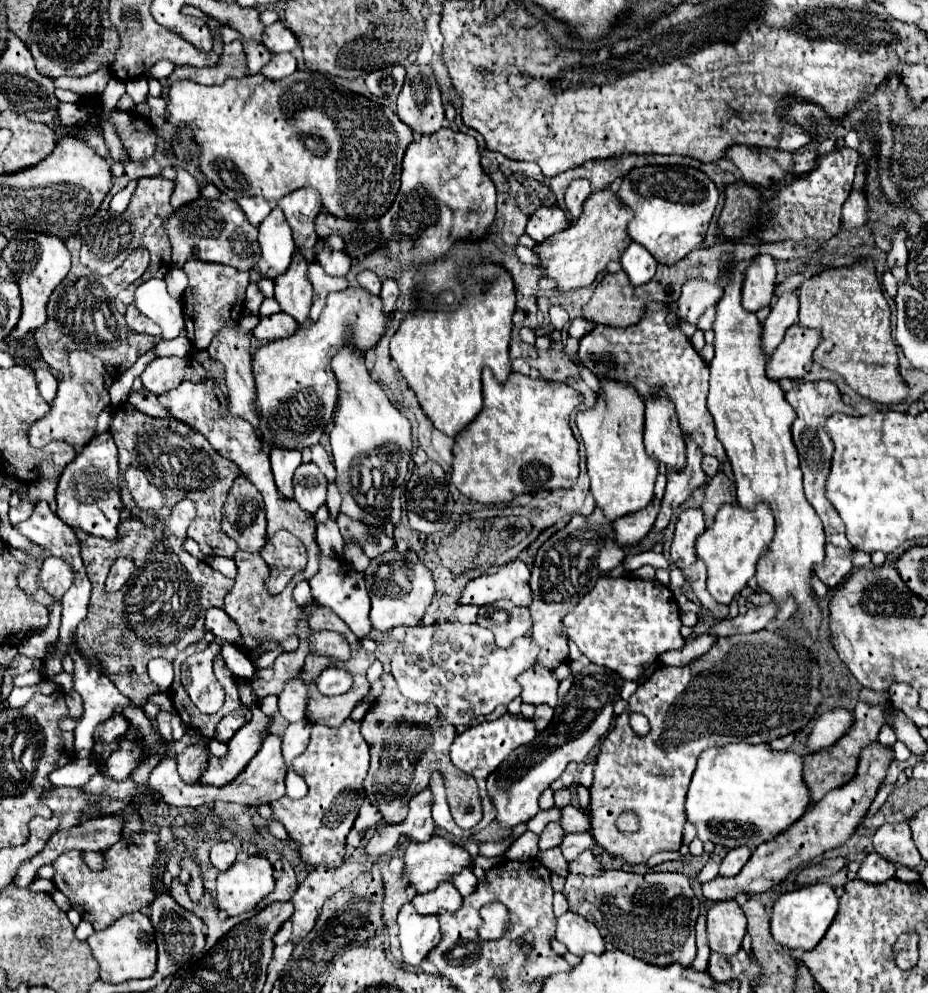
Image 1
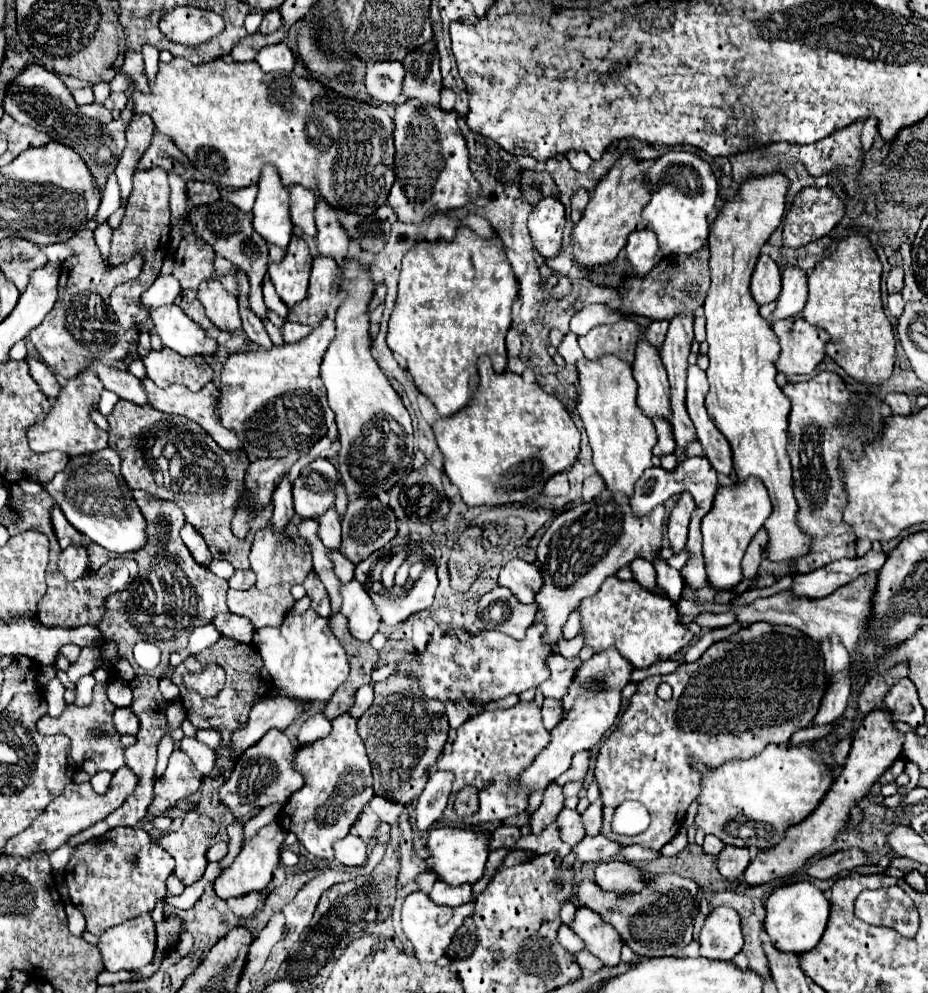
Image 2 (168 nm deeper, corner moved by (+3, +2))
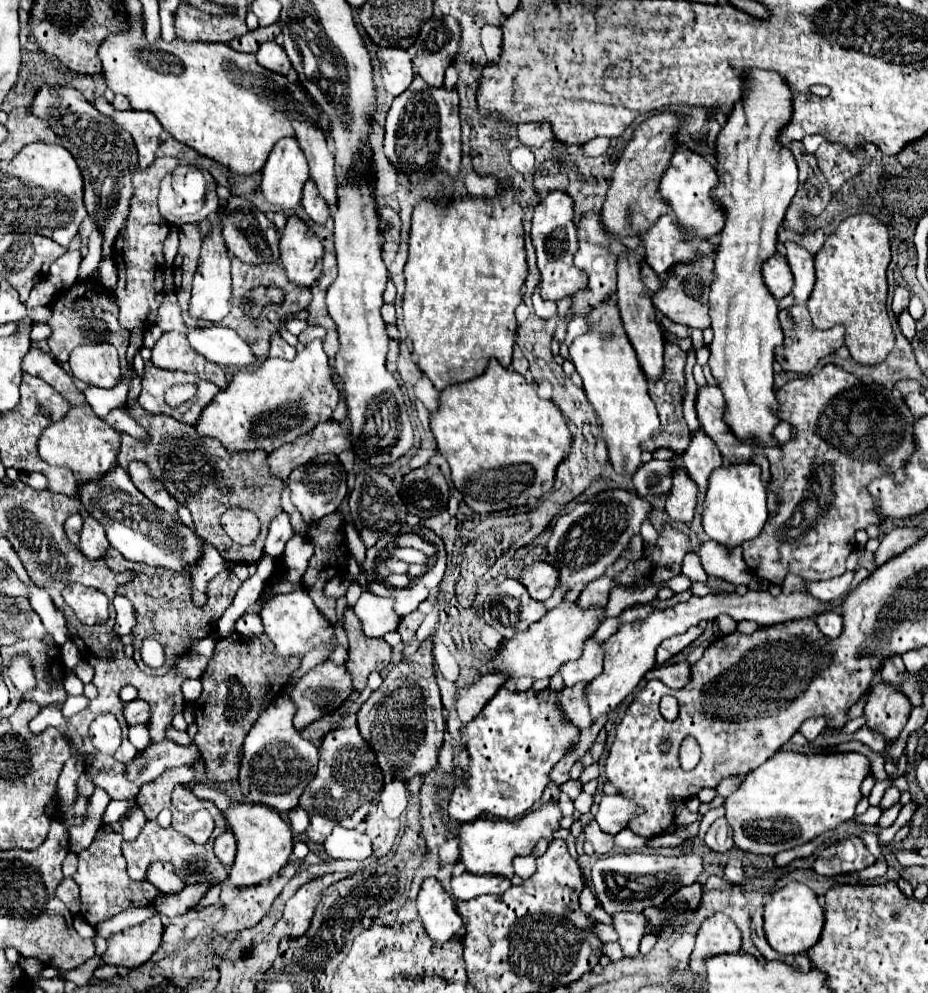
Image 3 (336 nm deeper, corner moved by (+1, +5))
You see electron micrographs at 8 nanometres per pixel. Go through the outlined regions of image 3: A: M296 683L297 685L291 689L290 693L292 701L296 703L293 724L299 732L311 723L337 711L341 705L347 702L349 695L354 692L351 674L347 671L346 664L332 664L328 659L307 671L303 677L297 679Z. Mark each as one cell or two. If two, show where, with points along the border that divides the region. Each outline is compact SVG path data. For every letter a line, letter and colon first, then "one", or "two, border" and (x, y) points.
A: one

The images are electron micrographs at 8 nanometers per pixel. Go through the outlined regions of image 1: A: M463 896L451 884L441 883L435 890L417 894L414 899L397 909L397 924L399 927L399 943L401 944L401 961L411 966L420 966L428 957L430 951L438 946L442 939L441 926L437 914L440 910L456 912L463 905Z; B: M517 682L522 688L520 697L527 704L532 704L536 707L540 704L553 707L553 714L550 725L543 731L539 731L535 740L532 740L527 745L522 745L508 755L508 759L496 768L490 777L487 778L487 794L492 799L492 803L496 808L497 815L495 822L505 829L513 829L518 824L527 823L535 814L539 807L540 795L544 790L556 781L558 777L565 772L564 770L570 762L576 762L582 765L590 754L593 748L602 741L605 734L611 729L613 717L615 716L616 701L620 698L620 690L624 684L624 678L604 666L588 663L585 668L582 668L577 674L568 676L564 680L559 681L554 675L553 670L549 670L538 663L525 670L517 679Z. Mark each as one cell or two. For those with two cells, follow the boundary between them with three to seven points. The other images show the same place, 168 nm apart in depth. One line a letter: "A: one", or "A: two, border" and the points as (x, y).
A: two, border (411, 901), (411, 904), (418, 913), (436, 915)
B: two, border (559, 681), (556, 694), (554, 707)

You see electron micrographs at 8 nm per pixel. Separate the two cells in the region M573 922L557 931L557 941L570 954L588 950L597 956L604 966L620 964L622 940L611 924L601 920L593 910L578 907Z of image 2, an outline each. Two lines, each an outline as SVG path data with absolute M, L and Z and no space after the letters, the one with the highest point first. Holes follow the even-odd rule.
M578 907L569 928L581 938L584 949L597 956L604 966L620 964L622 940L611 924L601 920L593 910Z
M565 924L557 931L557 941L560 946L564 947L570 954L576 954L580 950L584 950L584 944L581 938Z

